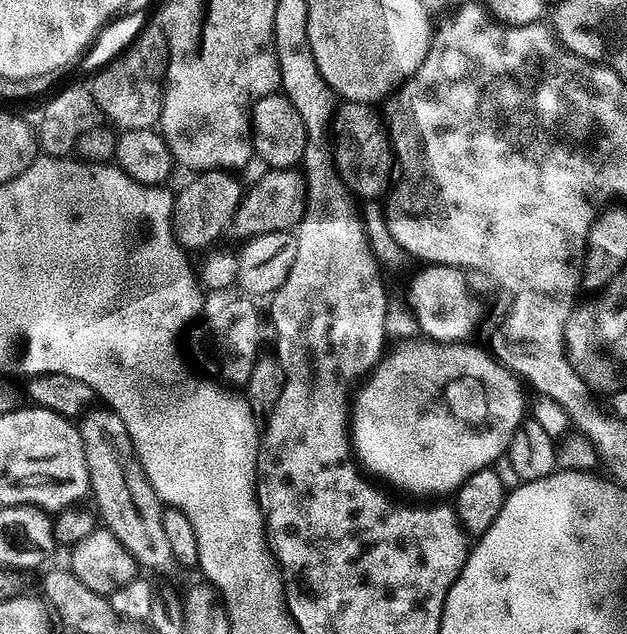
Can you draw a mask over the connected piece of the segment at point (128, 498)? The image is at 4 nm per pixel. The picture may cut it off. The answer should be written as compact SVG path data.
M89 407L78 420L82 446L86 450L86 470L88 471L90 496L96 499L96 504L94 503L95 511L98 513L103 527L111 530L114 538L118 538L118 542L122 542L122 546L126 546L126 550L135 558L141 569L156 568L159 564L171 565L173 558L170 542L166 539L166 530L162 530L164 508L154 490L154 486L150 486L150 482L142 470L140 459L134 450L134 442L128 433L129 421L127 419L123 420L118 413L111 412L108 409L111 407L100 407L104 408Z

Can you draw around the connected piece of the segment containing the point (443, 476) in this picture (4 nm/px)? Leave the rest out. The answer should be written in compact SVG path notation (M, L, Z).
M404 338L401 341L401 344L396 344L393 348L391 345L385 351L367 379L355 389L354 399L350 404L350 443L355 459L362 465L365 473L373 472L374 475L381 476L386 483L393 484L404 492L413 492L416 496L440 496L443 492L455 493L456 489L462 486L462 482L466 482L466 478L478 474L483 468L492 468L495 460L499 456L501 459L507 453L508 443L514 430L526 419L526 400L524 404L524 394L520 390L521 383L512 369L504 367L487 347L475 348L475 343L472 342L449 342L429 338Z

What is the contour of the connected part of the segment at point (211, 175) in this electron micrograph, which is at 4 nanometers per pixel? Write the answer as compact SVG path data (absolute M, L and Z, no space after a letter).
M228 170L205 172L192 178L196 180L190 181L180 193L175 193L172 202L172 235L181 249L211 249L224 228L226 232L242 195L242 187L232 176L235 175Z

